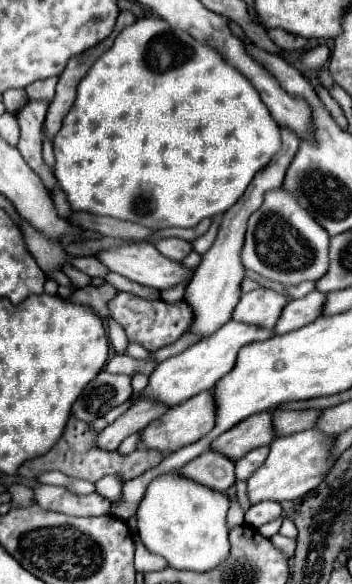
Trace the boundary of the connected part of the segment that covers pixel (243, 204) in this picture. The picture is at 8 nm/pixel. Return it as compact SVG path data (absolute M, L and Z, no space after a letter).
M280 127L280 129L282 129L282 149L270 159L270 163L264 169L260 169L254 175L254 179L252 179L250 187L246 189L244 197L238 199L238 203L222 215L218 237L216 237L214 245L208 249L208 253L204 253L200 267L196 269L190 285L186 287L184 299L194 309L194 325L190 327L190 331L194 331L202 337L212 335L214 331L218 331L224 323L228 323L232 319L232 311L234 311L234 307L236 307L236 303L240 301L240 295L242 295L240 283L244 279L244 265L240 261L240 251L242 251L242 245L244 245L246 223L248 223L250 215L254 213L254 209L258 209L262 205L264 195L268 191L282 187L286 169L288 169L292 157L296 155L296 151L300 147L300 139L292 129L288 129L288 127Z

